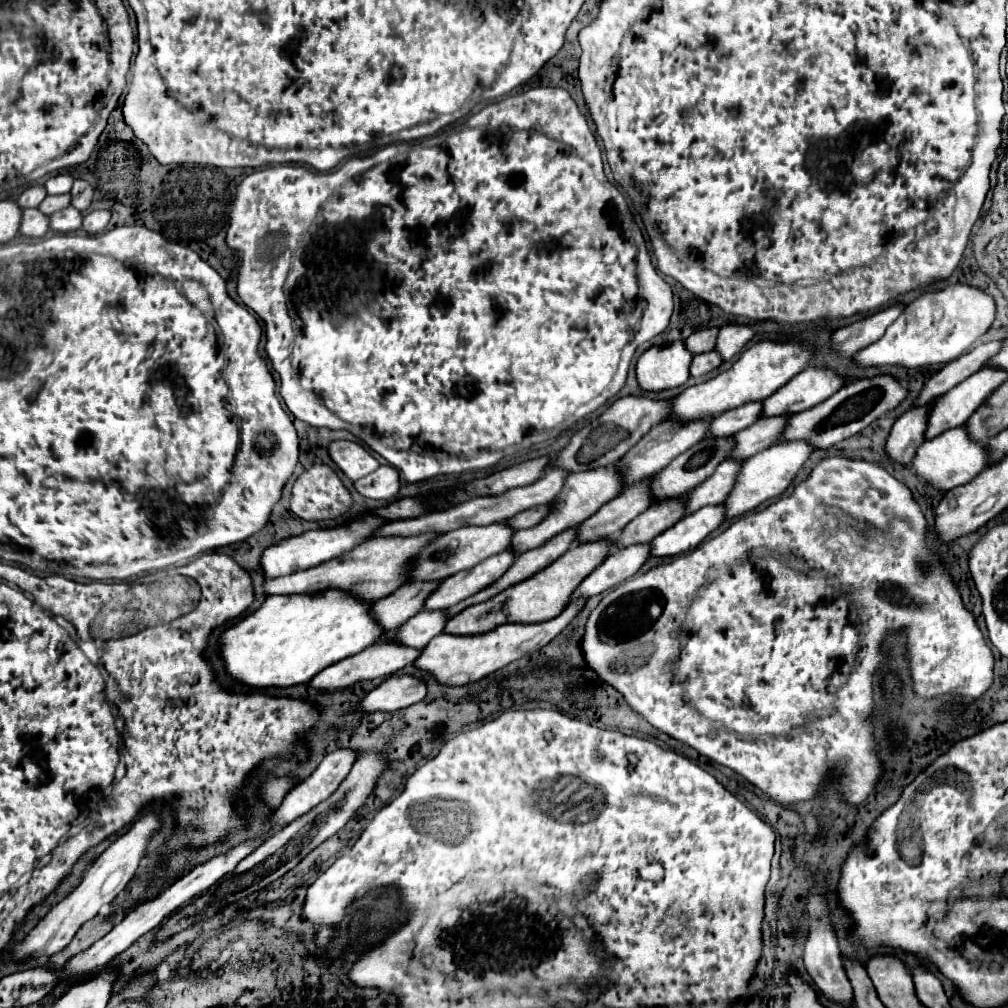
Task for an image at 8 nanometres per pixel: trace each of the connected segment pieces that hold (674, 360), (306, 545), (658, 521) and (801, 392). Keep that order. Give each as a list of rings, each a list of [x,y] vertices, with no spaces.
[[[682,341],[650,347],[636,361],[636,379],[644,391],[666,391],[690,379],[692,353]]]
[[[364,515],[362,519],[356,519],[356,523],[348,523],[342,527],[334,527],[334,529],[312,529],[312,531],[304,531],[300,535],[294,537],[286,537],[274,545],[270,545],[268,549],[264,549],[264,553],[260,555],[260,569],[262,575],[266,579],[272,577],[282,577],[282,575],[290,575],[294,571],[302,571],[308,567],[316,567],[322,561],[330,561],[346,551],[350,551],[352,547],[364,543],[364,539],[368,539],[368,535],[372,531],[376,531],[380,525],[384,525],[382,519],[374,517],[374,515]]]
[[[668,499],[652,503],[644,513],[640,513],[614,541],[616,549],[624,549],[638,543],[650,543],[662,531],[672,527],[684,515],[684,499]]]
[[[804,369],[762,403],[760,417],[796,415],[834,395],[844,379],[830,369]]]

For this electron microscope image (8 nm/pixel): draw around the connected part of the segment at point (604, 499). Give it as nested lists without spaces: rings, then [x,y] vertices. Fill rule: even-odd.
[[[616,465],[568,475],[560,495],[556,499],[552,499],[552,511],[548,511],[548,517],[544,517],[542,523],[538,523],[532,529],[516,531],[510,539],[510,549],[516,555],[522,555],[524,551],[528,551],[532,547],[540,547],[540,543],[546,543],[548,539],[552,539],[552,535],[558,535],[560,531],[566,531],[568,527],[576,527],[584,519],[592,517],[604,503],[608,503],[616,495],[620,495],[620,475],[616,471]]]

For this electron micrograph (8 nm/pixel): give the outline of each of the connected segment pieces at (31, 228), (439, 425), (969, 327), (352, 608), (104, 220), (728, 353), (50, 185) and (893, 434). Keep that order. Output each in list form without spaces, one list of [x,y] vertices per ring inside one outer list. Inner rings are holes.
[[[26,209],[22,213],[22,223],[20,223],[20,233],[24,237],[40,239],[48,231],[48,217],[44,217],[38,209]]]
[[[536,87],[518,95],[508,95],[508,99],[486,105],[468,121],[448,127],[442,133],[412,143],[396,143],[384,147],[378,155],[350,159],[330,173],[312,171],[300,165],[276,165],[266,167],[262,171],[254,171],[246,175],[236,187],[236,197],[228,213],[226,245],[232,251],[238,251],[240,257],[240,299],[244,301],[244,305],[256,311],[256,315],[266,323],[264,351],[274,371],[282,379],[282,399],[286,401],[292,415],[308,425],[328,429],[340,429],[342,419],[346,431],[354,433],[372,451],[382,455],[394,469],[398,469],[398,473],[408,483],[418,483],[434,475],[460,474],[462,471],[495,467],[506,455],[529,449],[539,438],[543,441],[547,435],[557,437],[620,392],[626,383],[628,370],[638,345],[650,341],[668,327],[668,319],[674,307],[672,289],[656,273],[642,232],[634,223],[634,217],[626,205],[624,195],[620,199],[620,191],[606,179],[602,171],[602,151],[598,147],[594,131],[588,125],[586,115],[578,109],[576,101],[570,97],[566,89],[556,87]],[[304,389],[314,391],[322,401],[312,397]],[[506,409],[516,409],[520,415],[514,417],[514,413],[500,413]]]
[[[962,283],[948,285],[940,291],[926,291],[910,303],[900,317],[886,329],[886,333],[872,345],[854,355],[854,365],[860,369],[900,365],[918,369],[926,365],[940,365],[958,359],[968,347],[990,329],[996,315],[994,299],[976,287]]]
[[[324,591],[322,595],[266,597],[264,603],[218,637],[218,655],[224,661],[226,675],[252,689],[292,687],[308,683],[316,673],[348,655],[370,647],[382,629],[370,615],[370,603],[350,597],[342,591]]]
[[[100,209],[100,211],[92,211],[92,213],[84,215],[82,229],[84,229],[86,233],[94,235],[94,233],[104,231],[106,225],[108,225],[108,221],[110,221],[110,213],[108,213],[108,211],[104,211],[104,209]]]
[[[726,325],[718,331],[716,351],[722,361],[730,361],[732,357],[740,355],[744,347],[752,341],[754,329],[750,325]]]
[[[60,173],[60,175],[54,175],[46,181],[46,191],[48,195],[62,195],[62,193],[70,193],[72,189],[72,177],[68,173]]]
[[[930,405],[926,407],[914,407],[910,411],[906,411],[892,427],[888,439],[886,439],[886,455],[896,461],[896,463],[902,463],[902,465],[908,465],[912,461],[912,457],[916,455],[916,449],[924,443],[924,431],[926,431],[926,419],[928,419],[928,409]]]

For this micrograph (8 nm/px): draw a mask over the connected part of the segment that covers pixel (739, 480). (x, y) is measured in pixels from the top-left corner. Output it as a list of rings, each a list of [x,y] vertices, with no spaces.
[[[788,441],[788,443],[776,443],[776,445],[756,453],[752,459],[746,459],[742,463],[740,475],[736,477],[736,485],[732,487],[732,491],[728,495],[728,501],[724,501],[724,509],[726,509],[724,521],[736,519],[738,515],[750,513],[764,501],[780,497],[788,489],[788,485],[792,483],[792,479],[796,477],[796,473],[800,471],[800,467],[804,465],[804,461],[810,457],[812,451],[814,449],[804,441]]]

